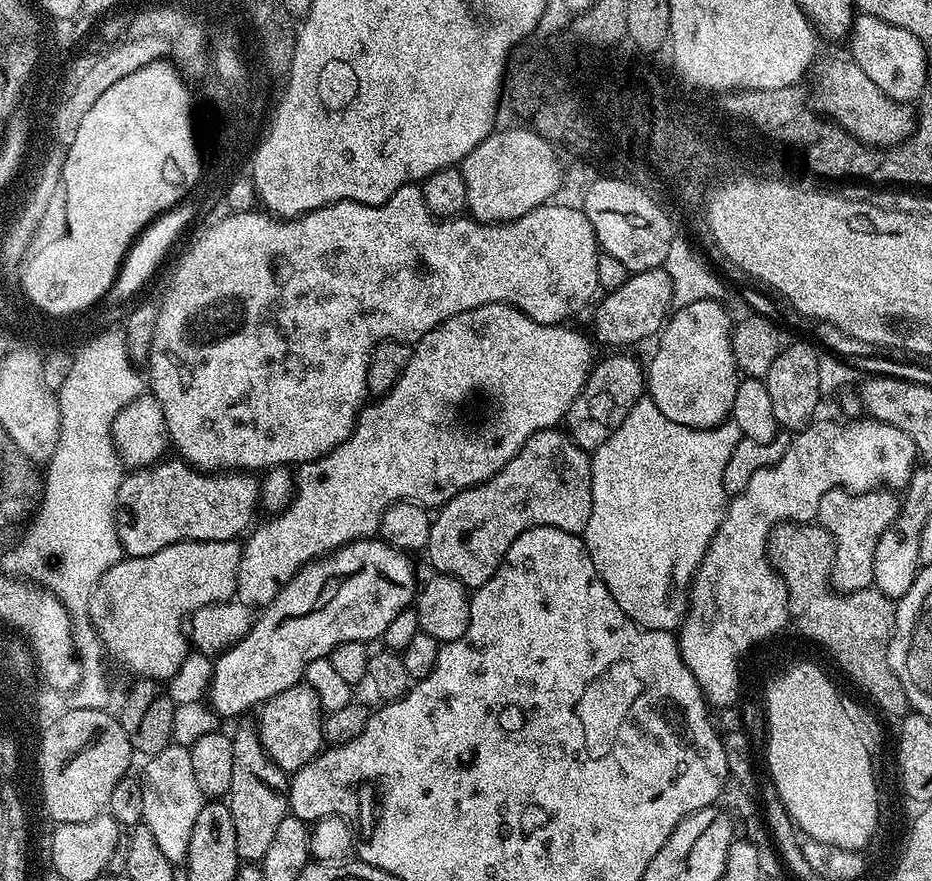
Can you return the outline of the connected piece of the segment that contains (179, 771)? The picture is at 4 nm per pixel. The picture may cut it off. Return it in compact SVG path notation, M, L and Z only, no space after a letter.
M173 742L145 764L148 765L144 768L141 783L142 823L152 831L162 854L166 854L172 865L183 865L188 858L194 822L206 803L206 797L202 790L198 790L198 781L194 779L194 765L190 763L188 748Z

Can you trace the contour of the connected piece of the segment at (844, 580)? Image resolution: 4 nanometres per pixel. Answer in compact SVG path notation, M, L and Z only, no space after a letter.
M835 488L822 494L822 502L818 506L818 523L836 539L836 553L832 559L832 586L837 592L857 592L863 588L873 587L874 550L882 534L896 520L900 513L901 501L896 500L897 493L892 490L875 492L850 492L846 488Z

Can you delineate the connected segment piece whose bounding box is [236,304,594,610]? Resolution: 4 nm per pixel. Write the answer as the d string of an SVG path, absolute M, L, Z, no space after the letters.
M487 304L486 306L478 306L474 310L466 310L462 314L458 314L454 318L444 320L434 330L430 330L426 333L421 340L417 340L414 347L411 349L408 363L405 364L404 369L401 370L399 376L396 377L396 381L393 382L390 391L383 393L376 401L365 403L364 407L360 409L356 418L356 429L352 431L349 436L342 441L338 447L331 448L326 455L320 456L317 460L308 460L305 464L299 465L294 472L294 495L287 508L280 509L279 512L269 515L268 521L265 524L257 523L255 527L247 533L246 539L243 541L240 550L240 565L238 566L238 578L236 579L236 596L241 604L245 604L252 610L262 610L270 602L274 602L274 598L282 590L282 586L286 586L286 582L290 582L294 578L294 574L298 574L304 565L310 563L312 560L318 560L322 556L327 556L329 552L337 552L342 546L347 544L353 544L355 540L367 540L375 537L380 531L380 519L382 514L391 506L391 504L398 504L401 502L407 502L409 504L418 504L428 510L439 509L440 505L450 502L450 498L457 496L462 490L474 487L475 484L484 484L494 474L498 474L498 470L502 470L502 466L506 466L506 462L510 462L510 458L514 458L522 450L522 446L526 446L526 442L534 434L538 434L542 430L547 428L556 428L557 425L567 417L570 406L574 402L574 398L578 398L578 394L584 388L584 384L588 380L588 375L591 374L594 367L594 359L592 360L592 344L593 341L583 336L576 328L568 328L572 326L565 326L564 324L543 324L542 322L534 322L534 318L530 318L524 312L518 311L512 304Z

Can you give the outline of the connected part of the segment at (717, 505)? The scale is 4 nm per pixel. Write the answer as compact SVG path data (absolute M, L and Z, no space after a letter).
M642 398L632 407L630 414L626 414L626 422L622 422L622 426L618 426L618 430L614 430L614 434L610 434L610 438L606 438L606 442L602 442L602 446L598 446L591 453L592 509L590 510L590 522L586 522L582 539L590 554L590 562L594 562L594 570L598 570L602 582L606 582L606 590L610 590L614 602L618 602L621 610L640 627L675 633L687 616L692 577L695 576L698 566L722 522L724 509L730 503L730 494L724 488L726 462L730 462L730 454L734 454L734 446L738 446L738 442L743 439L744 431L740 429L734 418L722 421L716 428L691 428L682 426L682 422L670 422L670 418L666 418L666 414L662 414L662 410L658 410L658 406L654 406L654 402L650 398Z

